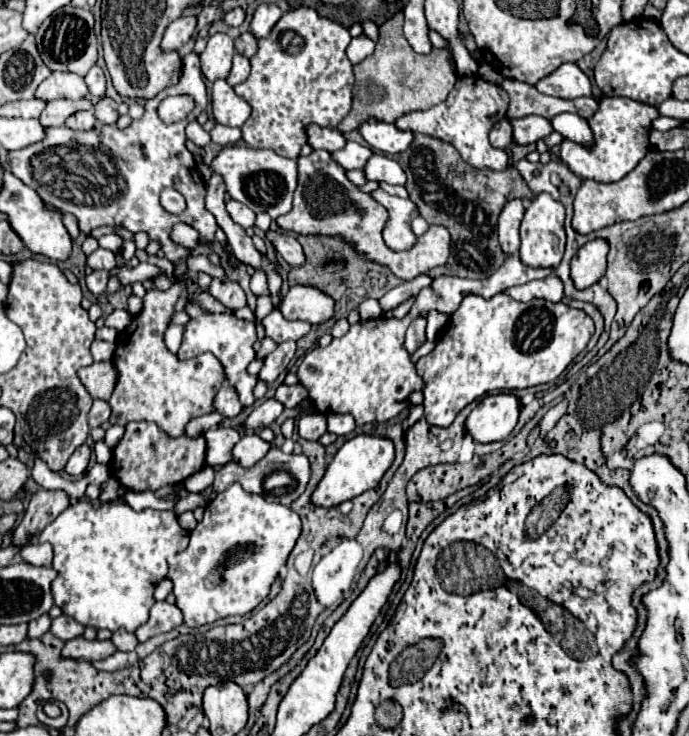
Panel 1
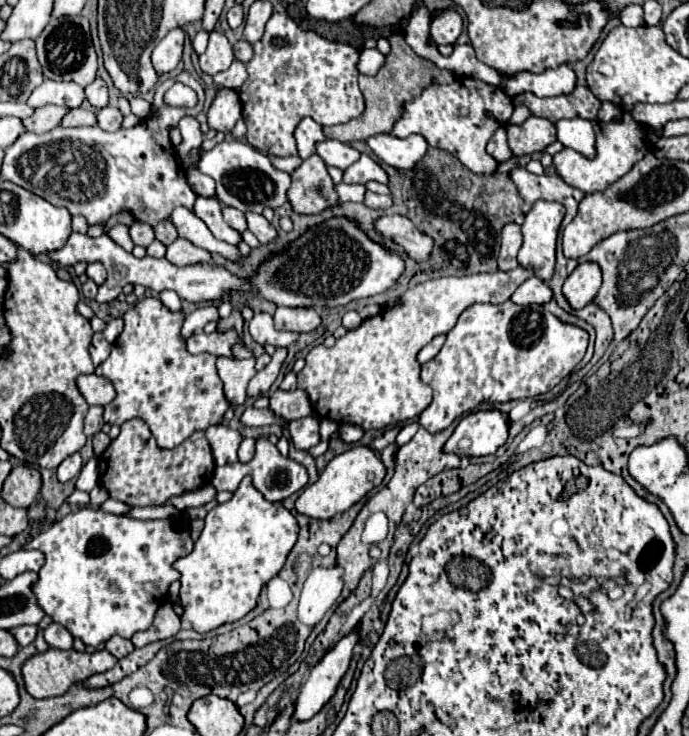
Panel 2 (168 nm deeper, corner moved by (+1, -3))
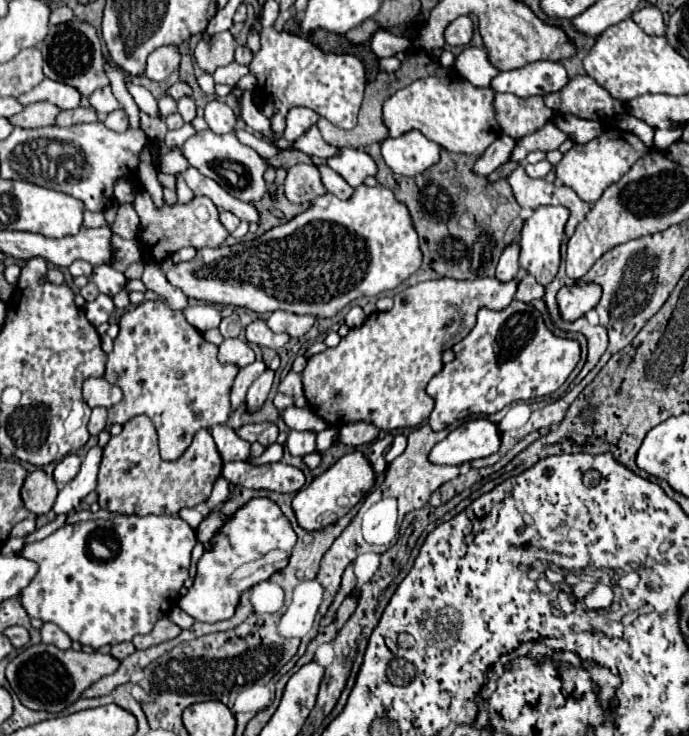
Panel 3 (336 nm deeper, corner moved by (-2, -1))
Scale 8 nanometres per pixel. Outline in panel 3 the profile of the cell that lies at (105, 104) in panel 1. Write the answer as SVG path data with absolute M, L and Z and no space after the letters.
M116 109L116 111L106 115L104 125L108 129L112 129L112 131L126 131L128 129L128 117L126 117L126 113L122 109Z

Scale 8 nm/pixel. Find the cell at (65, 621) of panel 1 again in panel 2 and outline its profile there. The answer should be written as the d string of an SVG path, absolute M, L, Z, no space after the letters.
M51 623L43 633L45 633L45 641L49 643L49 647L71 649L71 645L73 645L73 637L71 637L71 633L63 625Z

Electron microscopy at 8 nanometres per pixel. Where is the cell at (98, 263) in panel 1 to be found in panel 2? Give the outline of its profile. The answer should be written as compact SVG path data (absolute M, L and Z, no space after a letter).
M93 263L93 265L89 265L89 267L87 267L87 277L89 277L91 281L95 281L97 285L103 285L103 281L105 281L105 277L107 277L105 267L103 267L101 263Z

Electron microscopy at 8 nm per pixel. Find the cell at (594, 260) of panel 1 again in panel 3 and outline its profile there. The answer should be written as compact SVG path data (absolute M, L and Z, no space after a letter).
M578 281L570 287L562 287L558 291L558 305L560 305L560 313L566 321L574 321L582 315L586 315L590 309L596 307L596 303L600 301L600 285L598 283L584 283Z

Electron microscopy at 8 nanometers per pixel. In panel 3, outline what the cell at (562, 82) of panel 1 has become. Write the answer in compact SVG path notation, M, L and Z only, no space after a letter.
M536 61L520 69L500 71L492 79L490 87L498 93L532 97L532 95L548 95L548 93L560 91L564 83L568 83L568 73L562 63Z

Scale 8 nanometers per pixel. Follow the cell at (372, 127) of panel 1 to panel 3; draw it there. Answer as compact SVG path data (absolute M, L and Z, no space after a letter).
M408 131L400 137L388 137L382 141L382 157L386 165L398 175L418 175L430 165L438 163L440 145L426 139L420 131Z

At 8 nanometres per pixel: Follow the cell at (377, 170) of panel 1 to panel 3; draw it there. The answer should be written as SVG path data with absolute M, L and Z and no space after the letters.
M342 149L338 157L328 159L328 167L342 175L352 187L362 185L366 177L378 173L374 159L362 149Z

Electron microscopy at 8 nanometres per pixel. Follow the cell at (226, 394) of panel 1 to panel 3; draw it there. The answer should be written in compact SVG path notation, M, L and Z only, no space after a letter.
M224 339L224 343L220 345L218 359L220 359L220 363L234 363L236 367L246 367L256 357L254 357L254 351L244 341Z

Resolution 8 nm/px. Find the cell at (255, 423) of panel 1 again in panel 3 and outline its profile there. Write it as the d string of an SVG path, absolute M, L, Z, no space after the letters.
M290 371L278 385L278 391L292 397L294 399L294 407L306 407L308 401L304 397L304 389L302 389L302 377L294 371Z

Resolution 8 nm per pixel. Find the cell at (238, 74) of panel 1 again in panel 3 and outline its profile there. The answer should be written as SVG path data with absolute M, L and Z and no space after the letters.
M234 61L234 63L226 65L226 67L218 67L214 71L214 81L224 83L228 87L234 87L240 81L240 77L244 77L244 75L248 75L248 67Z

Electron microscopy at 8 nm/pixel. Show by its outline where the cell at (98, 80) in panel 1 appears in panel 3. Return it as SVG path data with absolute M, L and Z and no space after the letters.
M110 85L96 89L96 91L88 97L88 101L90 101L90 105L92 105L98 113L102 113L102 115L106 115L106 113L110 113L110 111L114 111L114 109L120 107L120 103L116 101L116 97L114 97L112 91L110 91Z

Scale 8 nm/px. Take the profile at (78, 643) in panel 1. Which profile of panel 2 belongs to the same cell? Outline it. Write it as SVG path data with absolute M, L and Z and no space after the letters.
M47 649L47 651L35 653L33 657L27 659L21 667L21 675L25 681L25 689L33 699L47 699L47 697L65 695L71 685L83 683L87 677L111 669L115 663L117 663L117 659L107 649L95 651L95 653L79 653L75 649L69 649L69 651Z

